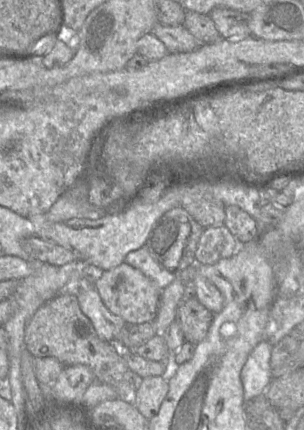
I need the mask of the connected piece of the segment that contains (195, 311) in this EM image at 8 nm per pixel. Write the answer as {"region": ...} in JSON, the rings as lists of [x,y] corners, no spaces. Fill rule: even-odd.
{"region":[[[197,298],[183,301],[177,310],[184,339],[195,346],[203,341],[214,318],[214,313],[203,306]]]}

